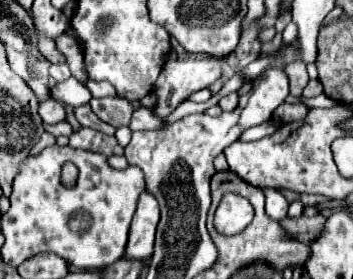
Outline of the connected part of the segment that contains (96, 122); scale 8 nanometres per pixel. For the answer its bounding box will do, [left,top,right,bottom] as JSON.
[73,104,115,136]

